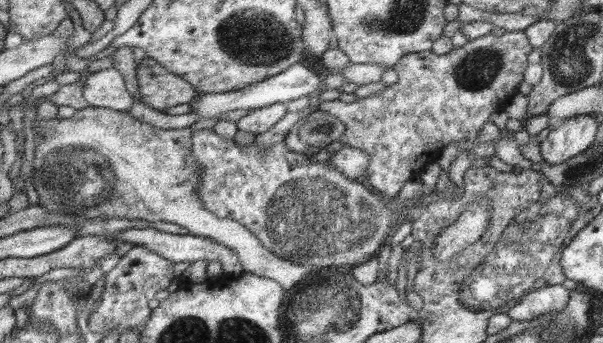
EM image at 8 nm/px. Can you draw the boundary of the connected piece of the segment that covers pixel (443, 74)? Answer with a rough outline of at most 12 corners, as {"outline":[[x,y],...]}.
{"outline":[[488,34],[402,57],[317,107],[386,198],[518,92],[532,44]]}

